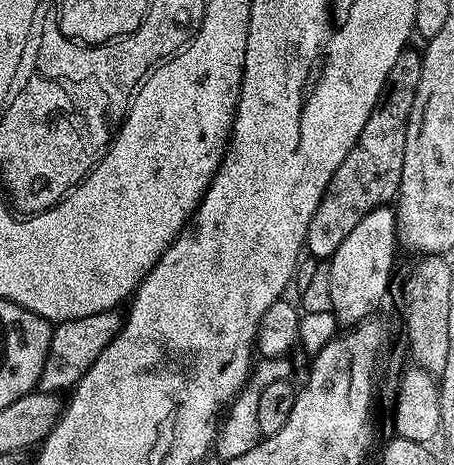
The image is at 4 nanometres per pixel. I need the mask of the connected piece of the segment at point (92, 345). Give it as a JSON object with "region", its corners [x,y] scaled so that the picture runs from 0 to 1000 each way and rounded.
{"region":[[[260,665],[233,667],[205,680],[178,680],[170,688],[128,695],[115,712],[110,757],[86,811],[84,837],[97,847],[117,847],[167,830],[192,794],[240,748],[247,731],[271,708],[273,686],[262,673]]]}

